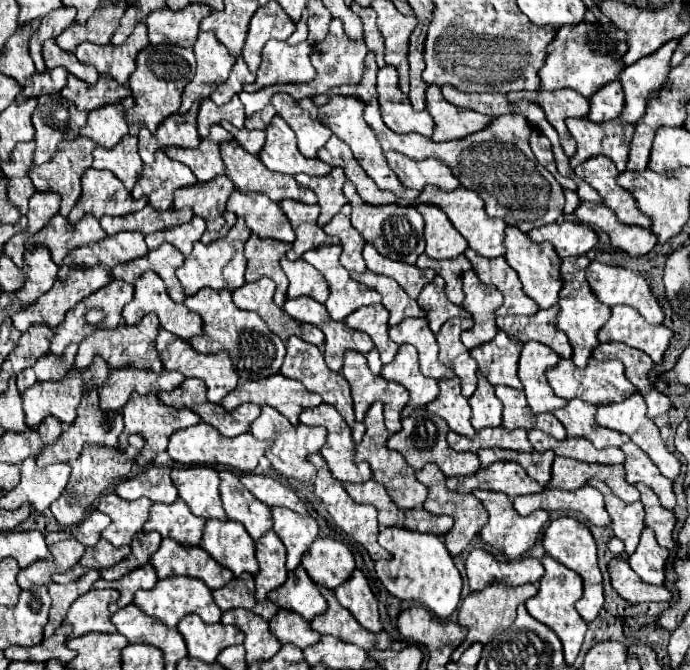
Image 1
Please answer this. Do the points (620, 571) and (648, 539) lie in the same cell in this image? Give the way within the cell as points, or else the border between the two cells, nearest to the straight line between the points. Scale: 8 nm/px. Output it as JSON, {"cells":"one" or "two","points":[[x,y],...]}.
{"cells":"two","points":[[627,557],[631,569],[633,569],[633,571],[641,578],[641,581],[644,581],[648,584],[664,586]]}

